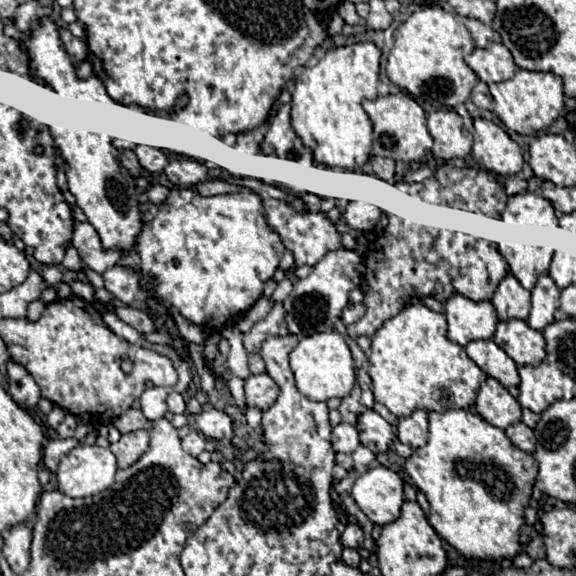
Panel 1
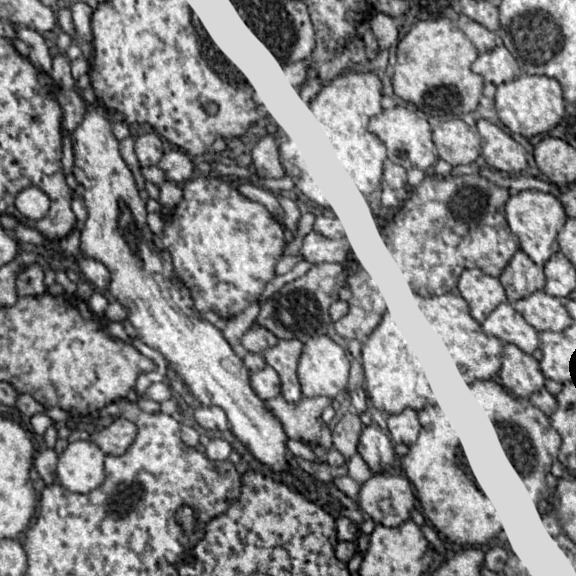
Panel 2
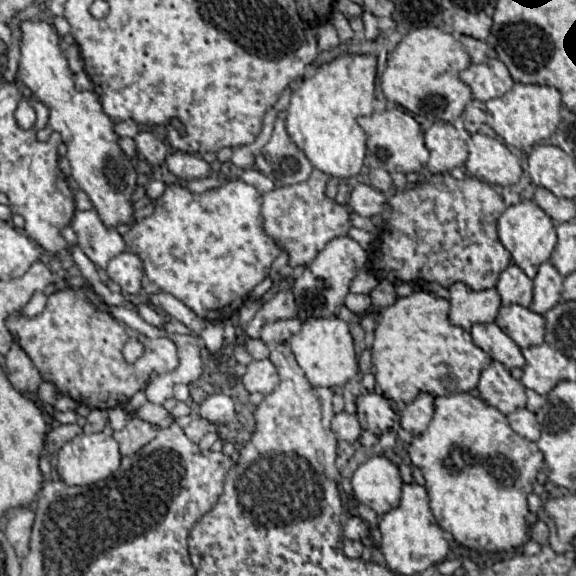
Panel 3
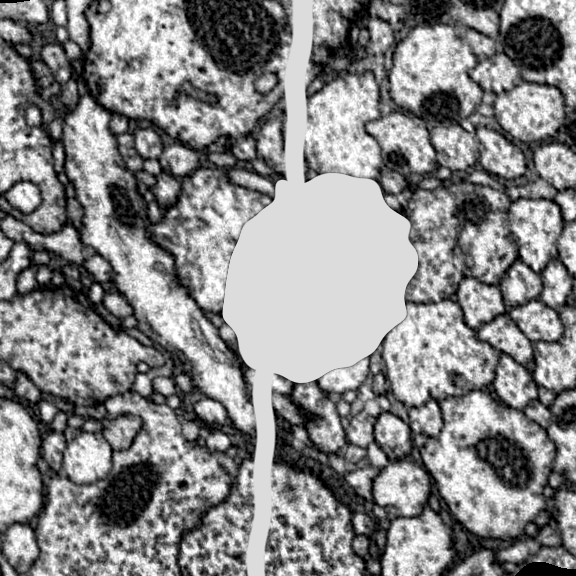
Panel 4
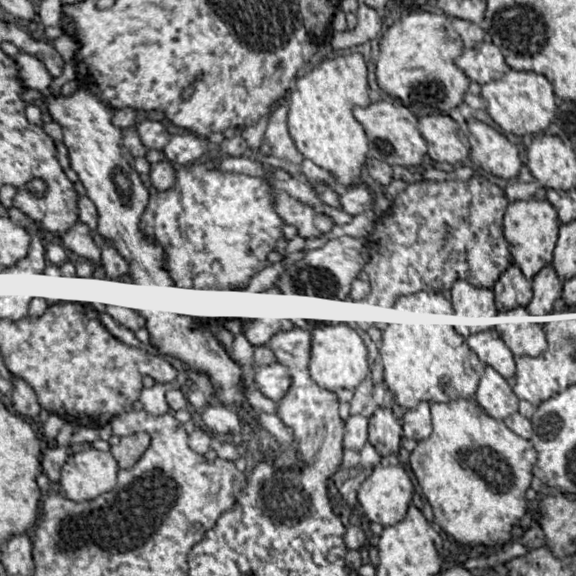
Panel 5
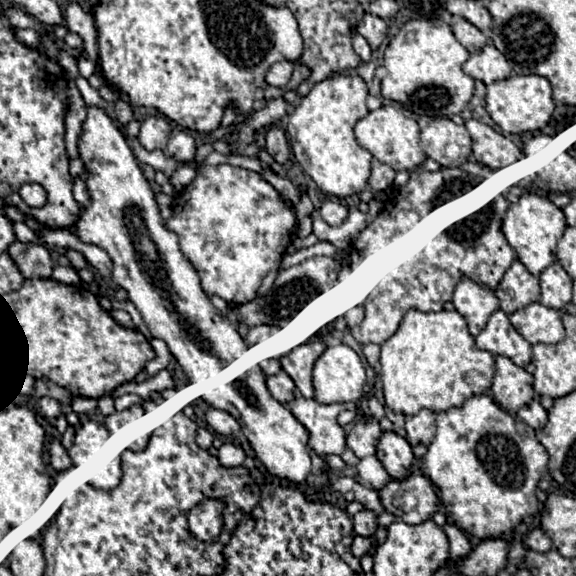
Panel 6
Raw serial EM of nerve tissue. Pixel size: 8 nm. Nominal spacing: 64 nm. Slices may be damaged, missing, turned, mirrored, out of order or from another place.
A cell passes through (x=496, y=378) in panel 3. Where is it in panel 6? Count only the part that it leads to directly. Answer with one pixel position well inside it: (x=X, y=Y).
(x=513, y=388)

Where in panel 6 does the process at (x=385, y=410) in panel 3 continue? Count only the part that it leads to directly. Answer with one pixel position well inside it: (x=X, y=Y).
(x=394, y=452)

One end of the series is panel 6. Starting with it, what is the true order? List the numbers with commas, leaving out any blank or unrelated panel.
6, 2, 4, 5, 1, 3

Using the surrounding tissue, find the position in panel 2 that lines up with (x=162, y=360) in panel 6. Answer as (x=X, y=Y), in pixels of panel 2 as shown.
(x=155, y=370)

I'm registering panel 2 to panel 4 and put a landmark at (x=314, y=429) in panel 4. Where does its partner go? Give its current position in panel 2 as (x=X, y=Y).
(x=298, y=435)

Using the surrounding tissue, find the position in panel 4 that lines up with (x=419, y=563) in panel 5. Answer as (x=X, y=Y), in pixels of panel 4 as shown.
(x=431, y=555)

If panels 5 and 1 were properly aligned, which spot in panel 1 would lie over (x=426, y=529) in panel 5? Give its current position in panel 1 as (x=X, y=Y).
(x=426, y=531)

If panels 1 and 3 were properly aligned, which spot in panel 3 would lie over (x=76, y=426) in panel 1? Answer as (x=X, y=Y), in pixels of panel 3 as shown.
(x=79, y=415)

